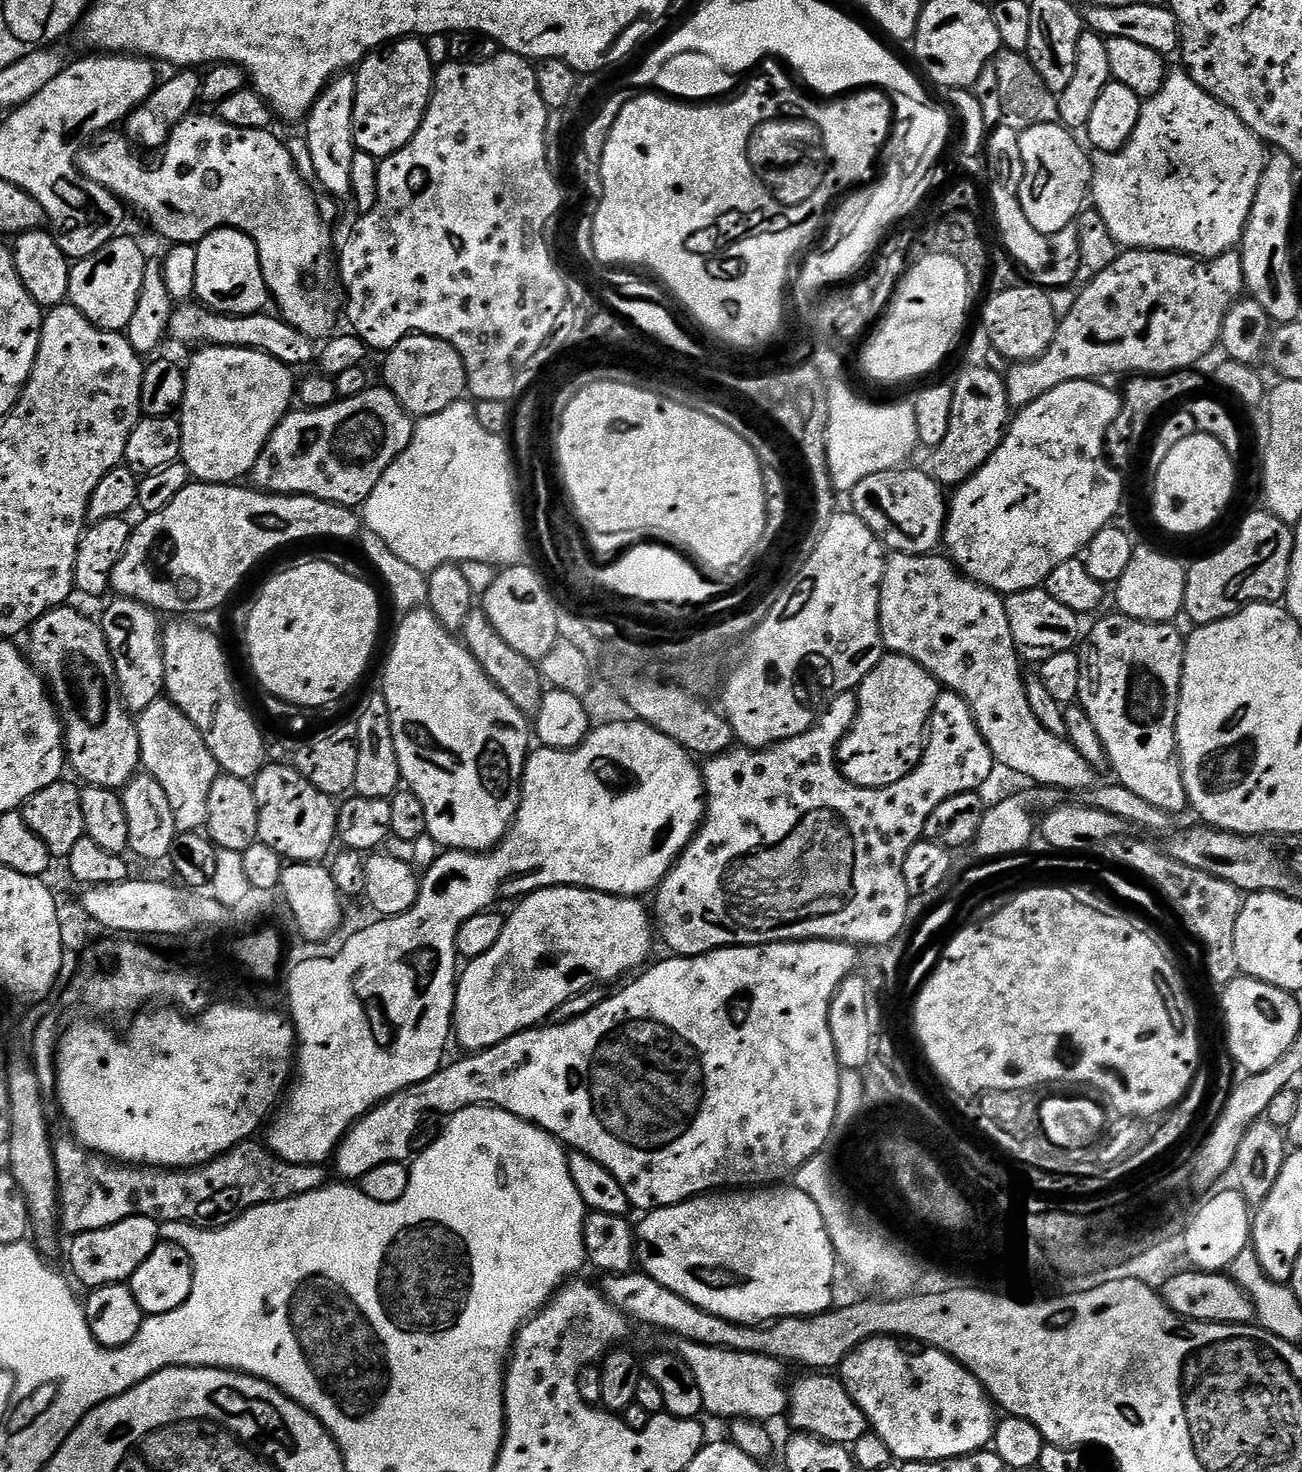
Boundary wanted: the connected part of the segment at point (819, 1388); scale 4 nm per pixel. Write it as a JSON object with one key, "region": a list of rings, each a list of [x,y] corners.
{"region":[[[804,1374],[796,1385],[793,1383],[790,1388],[786,1416],[787,1419],[792,1419],[792,1424],[796,1427],[793,1429],[797,1433],[817,1436],[819,1440],[829,1440],[832,1444],[851,1446],[854,1442],[858,1442],[858,1438],[862,1438],[862,1434],[870,1431],[870,1425],[864,1417],[863,1410],[856,1405],[854,1398],[850,1398],[843,1383],[832,1374]]]}

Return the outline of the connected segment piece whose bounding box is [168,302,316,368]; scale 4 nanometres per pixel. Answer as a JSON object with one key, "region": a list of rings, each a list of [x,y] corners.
{"region":[[[184,302],[173,311],[168,327],[168,336],[180,344],[196,344],[192,346],[211,346],[214,348],[252,348],[267,352],[272,357],[291,368],[300,364],[315,361],[316,344],[308,335],[294,329],[277,315],[256,313],[254,315],[227,316],[221,312],[213,312],[196,302]]]}

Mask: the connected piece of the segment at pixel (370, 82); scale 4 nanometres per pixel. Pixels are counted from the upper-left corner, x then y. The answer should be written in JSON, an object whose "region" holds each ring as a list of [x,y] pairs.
{"region":[[[420,38],[393,40],[371,52],[355,69],[354,142],[359,151],[383,158],[402,150],[414,138],[432,100],[434,65]]]}

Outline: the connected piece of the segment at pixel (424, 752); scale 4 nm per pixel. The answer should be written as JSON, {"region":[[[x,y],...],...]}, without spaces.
{"region":[[[421,606],[405,615],[404,621],[396,628],[396,637],[392,640],[392,649],[388,652],[388,661],[384,664],[384,689],[382,689],[382,695],[388,712],[392,716],[392,729],[394,730],[394,750],[398,750],[398,766],[400,767],[400,774],[403,783],[414,794],[418,794],[418,798],[422,801],[422,806],[426,809],[426,826],[428,827],[428,836],[431,839],[436,839],[441,844],[441,849],[455,850],[458,852],[486,852],[496,847],[501,840],[504,839],[505,834],[508,833],[509,827],[513,820],[516,818],[516,811],[520,805],[520,786],[524,783],[524,764],[527,762],[530,755],[530,747],[528,748],[528,736],[530,740],[530,720],[525,713],[518,710],[518,706],[514,706],[514,702],[510,702],[510,698],[506,698],[506,694],[502,690],[498,690],[498,686],[493,682],[490,677],[484,672],[484,667],[481,666],[474,657],[469,654],[467,647],[453,633],[442,626],[442,622],[438,622],[438,618],[427,607]]]}

